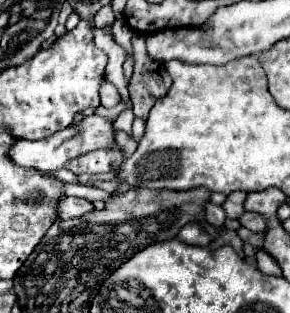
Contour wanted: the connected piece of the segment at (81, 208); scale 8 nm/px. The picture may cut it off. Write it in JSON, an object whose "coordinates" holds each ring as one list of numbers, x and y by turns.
{"coordinates":[[63,196,61,202,57,204,57,218,59,220,67,220,67,218,79,218,87,212,93,210,93,204,89,200,83,200,83,198,67,198]]}

